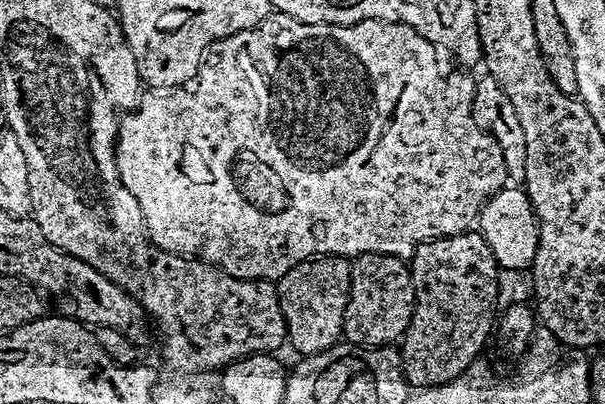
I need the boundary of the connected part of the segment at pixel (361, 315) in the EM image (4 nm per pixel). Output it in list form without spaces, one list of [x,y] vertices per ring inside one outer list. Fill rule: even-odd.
[[[360,254],[351,262],[351,287],[343,317],[343,338],[352,346],[368,348],[398,343],[409,328],[414,307],[415,293],[411,268],[404,259],[394,258],[391,254]]]

